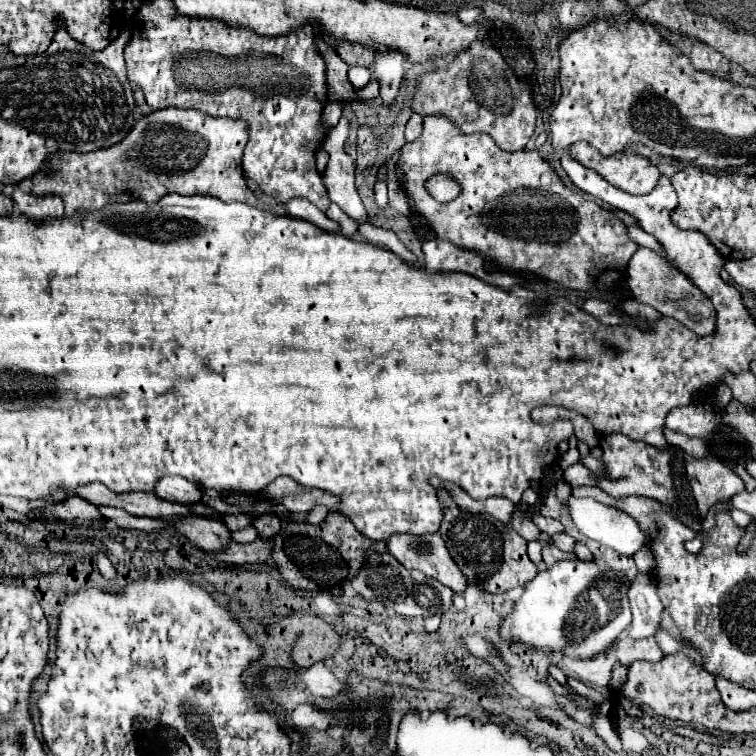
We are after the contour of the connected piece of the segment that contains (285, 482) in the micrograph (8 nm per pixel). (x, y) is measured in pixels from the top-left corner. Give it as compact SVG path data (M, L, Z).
M282 476L280 480L274 480L262 494L284 504L288 512L302 512L302 514L308 514L316 504L326 506L328 510L338 510L338 504L340 504L338 496L328 494L324 490L306 488L286 476Z

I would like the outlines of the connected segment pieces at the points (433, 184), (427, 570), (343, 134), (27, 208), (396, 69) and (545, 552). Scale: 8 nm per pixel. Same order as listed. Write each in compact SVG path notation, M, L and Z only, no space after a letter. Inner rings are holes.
M432 176L432 180L428 180L428 192L432 192L432 196L440 202L448 202L456 198L456 192L460 192L460 188L456 188L448 176Z
M394 534L388 538L386 548L408 570L416 568L430 578L440 580L454 592L466 590L466 578L458 564L452 560L442 536L434 534Z
M342 116L336 128L330 130L330 134L322 144L324 150L328 150L330 154L330 162L322 174L322 180L328 188L330 200L336 202L352 220L364 224L370 222L370 218L354 186L354 162L344 152L344 142L348 140L348 134L350 134L350 120Z
M14 188L12 194L16 208L20 214L34 218L34 220L44 220L44 218L60 218L64 216L64 204L60 196L54 194L44 194L44 196L34 196L30 192L24 192L22 188Z
M386 50L386 52L376 52L374 64L372 64L372 74L380 82L380 96L384 104L392 104L398 88L402 84L404 72L406 72L406 54L400 50Z
M546 544L544 548L542 548L542 560L546 562L546 566L552 566L552 564L556 564L556 562L560 562L560 560L576 560L576 556L572 554L572 552L562 552L562 550L558 550L556 546L552 546L552 544Z

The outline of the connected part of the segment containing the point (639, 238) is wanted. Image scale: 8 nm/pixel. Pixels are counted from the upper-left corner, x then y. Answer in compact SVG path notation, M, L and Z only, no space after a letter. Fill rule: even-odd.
M628 228L628 234L630 234L630 238L632 238L638 246L646 246L646 248L650 248L650 250L662 254L662 246L660 246L660 242L658 242L652 234L644 232L642 228Z

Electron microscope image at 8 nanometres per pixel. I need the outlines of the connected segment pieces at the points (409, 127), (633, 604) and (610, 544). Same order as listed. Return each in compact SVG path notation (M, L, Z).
M412 114L408 124L406 124L406 140L408 142L416 140L420 136L420 132L422 132L422 116L420 114Z
M636 574L628 591L632 622L628 626L628 636L650 638L658 632L662 624L662 602L657 594L657 585L648 574Z
M570 496L566 506L570 510L570 516L572 516L574 524L584 532L584 536L588 536L588 540L592 540L592 542L598 542L598 544L610 548L614 552L612 558L616 558L616 554L620 554L620 556L630 556L633 560L633 556L638 550L642 550L642 548L646 548L650 544L648 536L644 536L638 530L636 520L632 520L624 512L620 512L618 508L604 506L604 504L596 502L596 500L592 500L592 498L574 498L574 496Z

